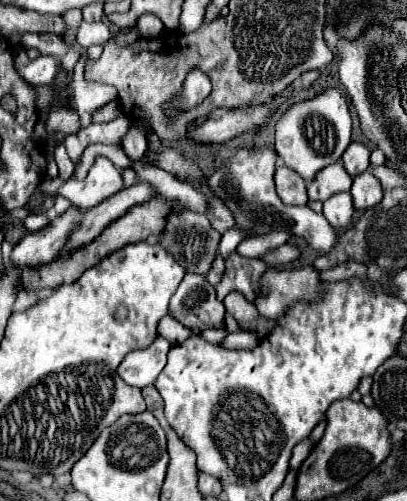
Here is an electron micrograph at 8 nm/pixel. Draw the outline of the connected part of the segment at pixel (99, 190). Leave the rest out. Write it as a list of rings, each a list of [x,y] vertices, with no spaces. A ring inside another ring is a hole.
[[[105,156],[95,158],[85,180],[69,178],[66,182],[60,177],[50,179],[48,176],[44,176],[38,186],[39,190],[50,195],[56,194],[69,198],[71,204],[81,210],[97,206],[99,202],[103,202],[111,194],[119,192],[121,188],[123,188],[121,172]]]

